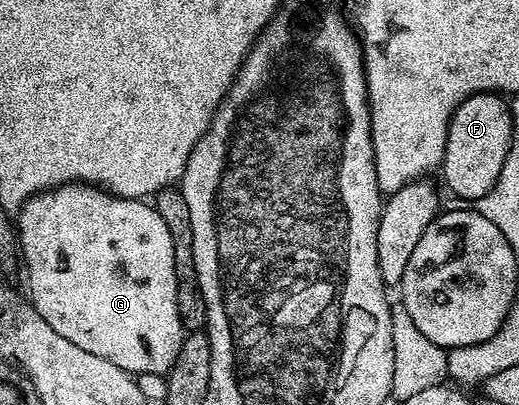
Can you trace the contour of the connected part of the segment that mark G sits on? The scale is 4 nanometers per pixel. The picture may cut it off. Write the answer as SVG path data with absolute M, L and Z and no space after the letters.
M67 184L44 190L41 194L33 194L22 205L16 218L18 218L18 242L22 245L22 258L26 261L26 274L30 277L28 300L34 306L34 311L44 320L48 320L52 332L60 332L64 340L84 348L84 352L92 352L92 356L100 356L116 364L116 368L124 368L124 372L129 374L135 376L144 372L169 374L172 364L176 364L176 356L180 356L184 331L176 300L176 264L172 252L172 235L168 232L168 224L160 220L153 205L149 201L137 198L118 198L105 189L89 184Z

